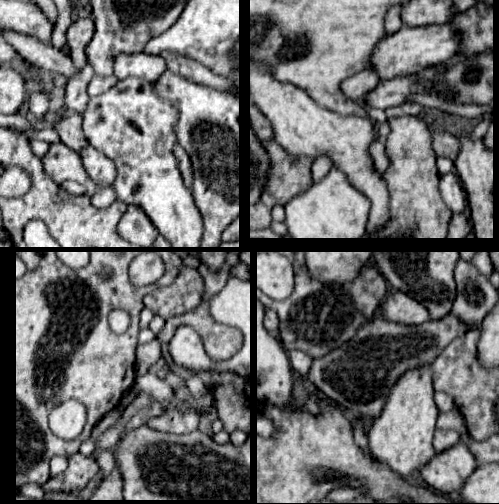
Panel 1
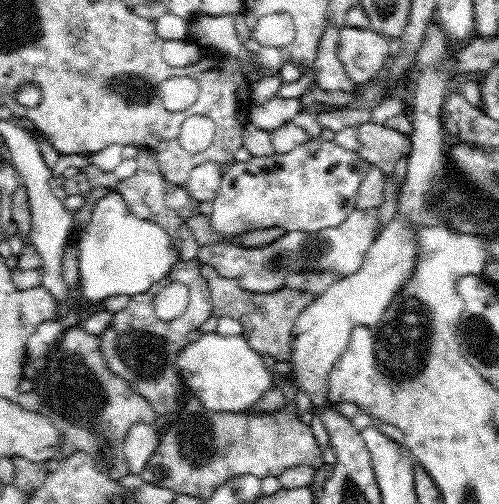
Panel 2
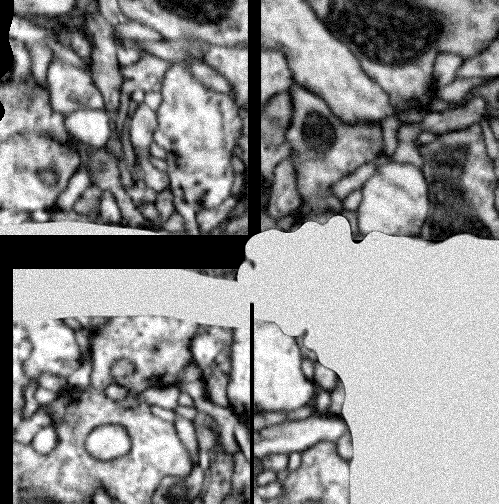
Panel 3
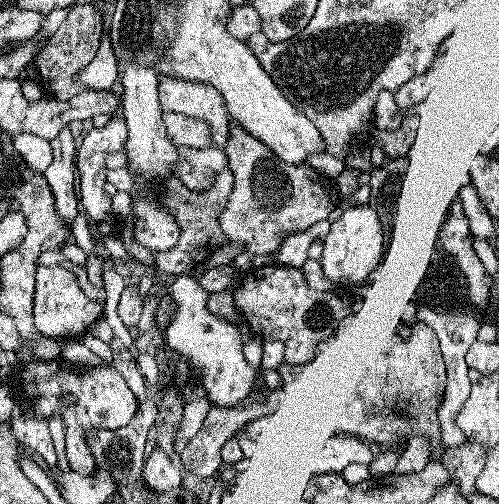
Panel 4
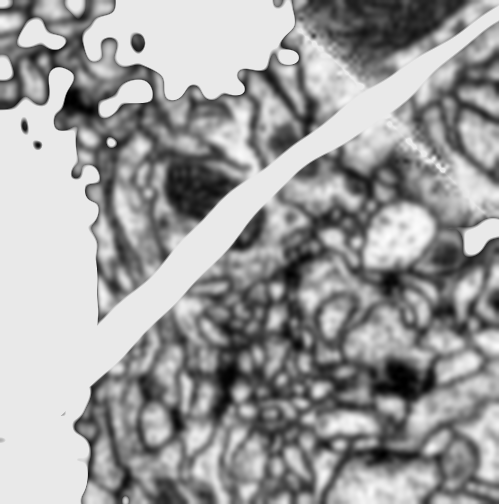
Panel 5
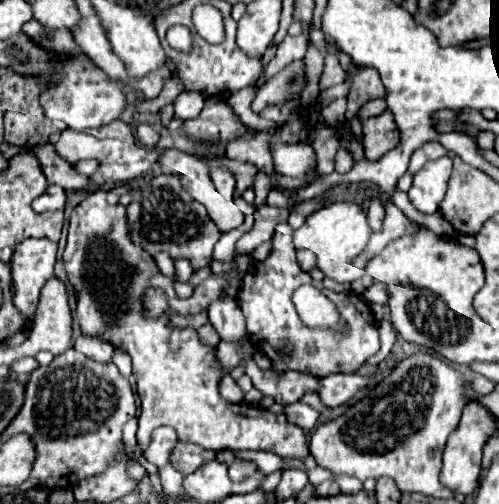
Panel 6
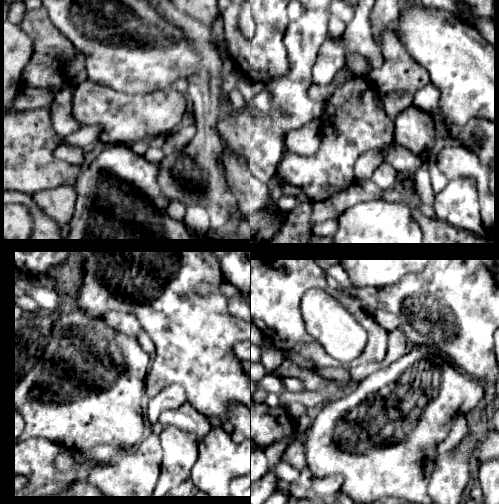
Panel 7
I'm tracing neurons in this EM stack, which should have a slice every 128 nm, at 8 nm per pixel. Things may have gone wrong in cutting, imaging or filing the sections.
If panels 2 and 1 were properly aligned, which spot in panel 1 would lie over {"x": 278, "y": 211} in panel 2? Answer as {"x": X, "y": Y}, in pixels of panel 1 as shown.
{"x": 166, "y": 165}

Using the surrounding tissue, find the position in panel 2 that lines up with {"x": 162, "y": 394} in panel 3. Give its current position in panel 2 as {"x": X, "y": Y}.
{"x": 147, "y": 134}

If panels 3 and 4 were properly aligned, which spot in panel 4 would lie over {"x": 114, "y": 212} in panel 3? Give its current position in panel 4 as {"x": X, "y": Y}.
{"x": 59, "y": 240}

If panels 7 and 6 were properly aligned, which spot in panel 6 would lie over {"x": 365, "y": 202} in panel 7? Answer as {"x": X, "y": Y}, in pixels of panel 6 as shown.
{"x": 331, "y": 207}

